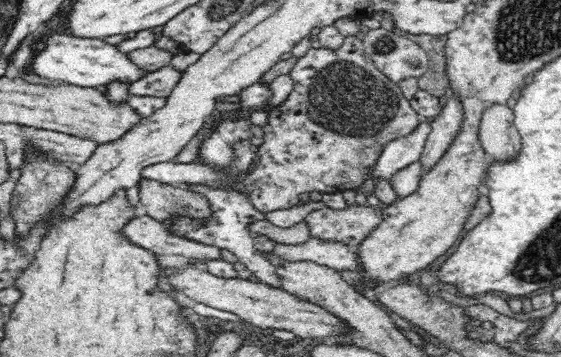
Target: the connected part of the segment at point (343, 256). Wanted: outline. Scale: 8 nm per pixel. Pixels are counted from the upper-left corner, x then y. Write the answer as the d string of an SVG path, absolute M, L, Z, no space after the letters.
M311 236L301 245L276 243L271 252L285 261L314 261L319 265L337 271L344 269L361 271L360 263L358 263L358 253L356 252L357 248L351 249L344 243L323 241Z

